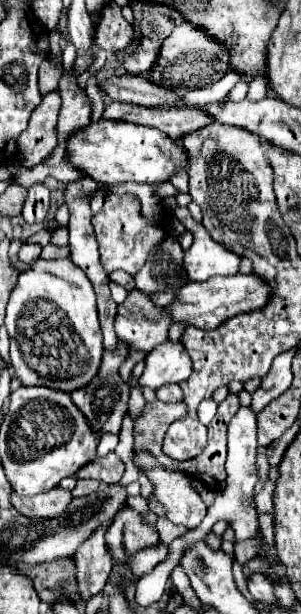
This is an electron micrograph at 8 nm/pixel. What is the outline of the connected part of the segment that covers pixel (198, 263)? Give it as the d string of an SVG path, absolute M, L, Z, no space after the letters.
M177 208L175 216L187 226L187 230L193 234L193 244L185 252L185 268L189 274L189 280L207 280L211 276L233 276L239 272L241 258L233 252L229 252L225 246L215 242L207 228L197 222L187 208Z

